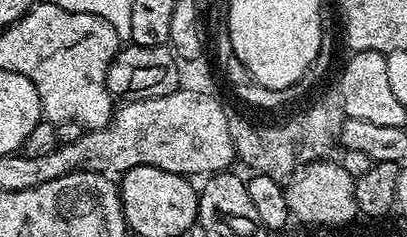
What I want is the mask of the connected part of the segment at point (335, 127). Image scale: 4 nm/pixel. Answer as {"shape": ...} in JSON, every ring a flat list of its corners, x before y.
{"shape":[[341,90,326,91,303,115,294,115,287,123,278,123,275,127,262,127,257,131,249,127,236,113,230,115,230,132,234,142,234,153,243,159,251,172,267,175,279,181,291,178,299,169,309,163,325,160,339,142,342,126,347,118,344,109,344,97]]}

